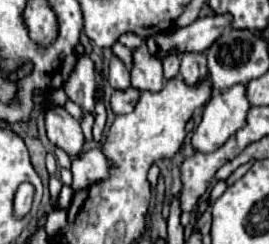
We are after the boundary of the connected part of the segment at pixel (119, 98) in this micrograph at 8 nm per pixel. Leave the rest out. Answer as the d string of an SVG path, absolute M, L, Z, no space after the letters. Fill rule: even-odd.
M128 88L126 92L116 90L112 94L112 98L110 98L112 112L114 114L128 114L128 112L132 112L134 106L136 106L136 102L138 102L138 96L140 96L140 92L134 90L134 88Z

